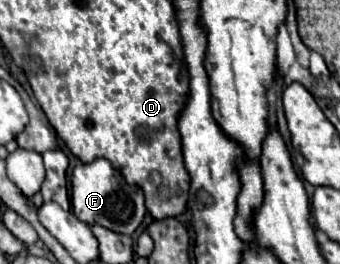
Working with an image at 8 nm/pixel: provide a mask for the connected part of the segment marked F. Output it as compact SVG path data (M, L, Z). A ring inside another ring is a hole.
M105 158L75 166L71 176L71 208L81 222L89 226L99 224L119 234L133 234L147 214L143 192L137 186L129 186Z

